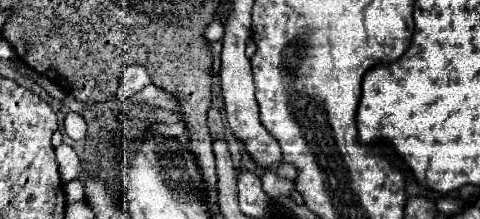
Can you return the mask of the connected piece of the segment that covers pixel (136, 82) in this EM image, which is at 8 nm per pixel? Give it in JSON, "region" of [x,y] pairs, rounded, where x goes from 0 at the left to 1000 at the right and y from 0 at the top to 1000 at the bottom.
{"region":[[[267,306],[258,324],[258,352],[246,397],[246,443],[250,452],[271,452],[279,425],[296,416],[304,388],[313,388],[313,342],[300,306]]]}

